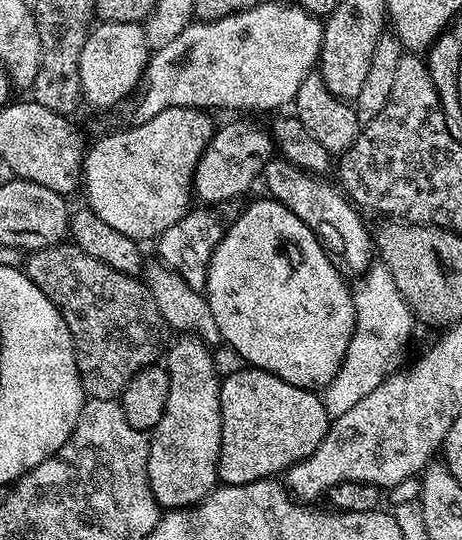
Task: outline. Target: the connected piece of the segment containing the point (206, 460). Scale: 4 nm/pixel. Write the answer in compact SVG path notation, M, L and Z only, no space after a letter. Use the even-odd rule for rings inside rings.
M190 335L178 339L165 353L165 368L169 375L165 415L161 415L161 423L149 433L149 487L163 511L198 505L219 481L221 375L217 373L212 350L206 342Z

